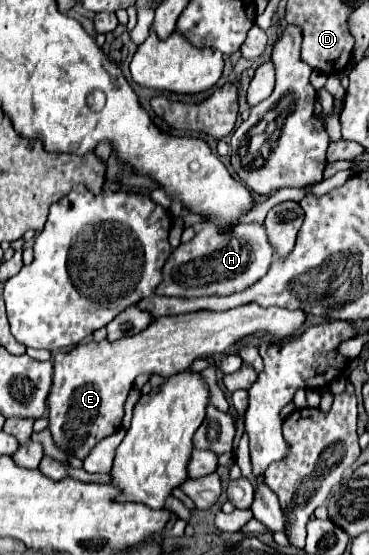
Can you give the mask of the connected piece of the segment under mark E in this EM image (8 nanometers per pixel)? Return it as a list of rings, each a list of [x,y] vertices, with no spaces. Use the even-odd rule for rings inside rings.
[[[246,303],[228,311],[194,311],[186,315],[170,315],[170,317],[158,317],[154,319],[144,331],[132,337],[122,337],[114,343],[110,341],[90,341],[84,345],[76,345],[70,351],[56,353],[53,360],[53,379],[50,393],[48,393],[48,429],[52,433],[52,439],[58,449],[62,449],[68,455],[74,455],[78,459],[86,459],[88,453],[94,449],[98,441],[104,437],[110,437],[118,431],[122,415],[124,415],[124,401],[126,395],[134,383],[134,379],[142,373],[156,373],[162,377],[174,375],[186,367],[196,357],[202,355],[222,355],[234,349],[236,343],[250,335],[266,335],[272,339],[286,339],[294,335],[306,321],[306,313],[302,309],[278,309],[278,307],[260,307],[256,303]]]

